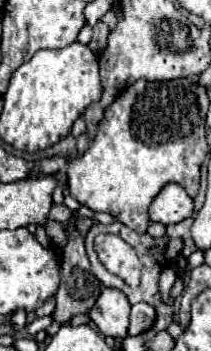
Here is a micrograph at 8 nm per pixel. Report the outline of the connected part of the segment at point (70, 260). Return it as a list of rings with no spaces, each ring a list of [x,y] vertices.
[[[66,225],[66,231],[68,231],[68,243],[62,251],[62,271],[60,271],[60,287],[58,287],[58,293],[56,293],[56,299],[58,299],[58,305],[56,305],[56,311],[54,311],[54,319],[58,323],[68,323],[74,315],[78,313],[88,313],[88,309],[92,309],[100,289],[102,289],[102,283],[96,279],[96,285],[94,285],[94,273],[90,271],[90,261],[86,257],[86,251],[84,251],[84,239],[80,237],[80,233],[72,227]]]

